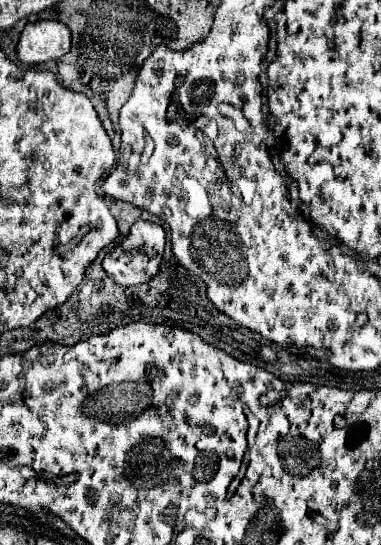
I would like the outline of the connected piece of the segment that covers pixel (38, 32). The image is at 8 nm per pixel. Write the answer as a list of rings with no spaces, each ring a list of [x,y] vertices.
[[[60,21],[28,23],[20,35],[16,55],[18,61],[26,65],[56,61],[70,49],[70,31]]]

